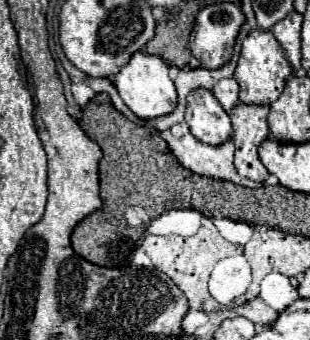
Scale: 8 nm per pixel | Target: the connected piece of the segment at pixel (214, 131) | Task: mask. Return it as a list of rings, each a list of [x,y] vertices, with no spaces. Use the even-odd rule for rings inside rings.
[[[197,88],[187,96],[185,122],[191,134],[205,144],[221,144],[231,138],[231,120],[211,90]]]

